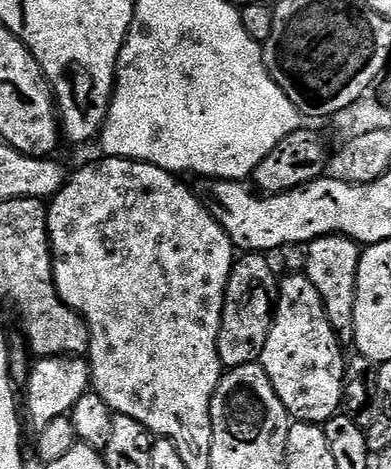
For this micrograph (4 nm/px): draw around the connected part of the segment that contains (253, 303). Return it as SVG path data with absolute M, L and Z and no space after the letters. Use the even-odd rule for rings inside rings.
M243 253L231 269L229 283L223 292L217 339L217 355L224 370L256 364L265 351L265 339L269 339L277 300L277 276L267 260L261 253Z

